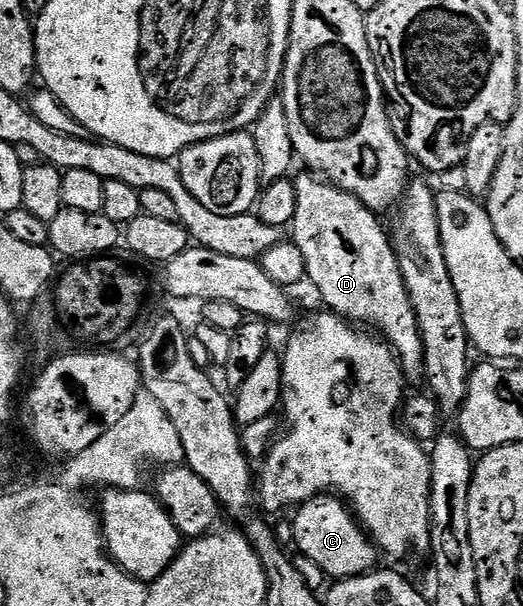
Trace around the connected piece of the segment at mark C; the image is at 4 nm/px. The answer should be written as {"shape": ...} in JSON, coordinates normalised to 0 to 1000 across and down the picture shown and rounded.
{"shape":[[[625,814],[610,817],[604,823],[593,823],[560,845],[558,861],[562,903],[577,908],[576,921],[593,922],[604,932],[612,932],[618,950],[633,949],[633,957],[644,959],[717,941],[721,929],[715,927],[721,926],[723,916],[727,917],[725,904],[652,822]]]}

